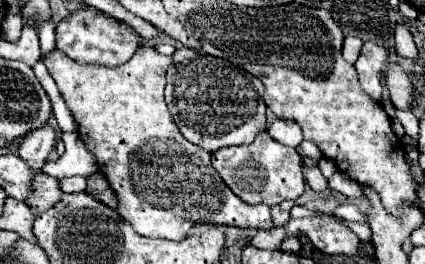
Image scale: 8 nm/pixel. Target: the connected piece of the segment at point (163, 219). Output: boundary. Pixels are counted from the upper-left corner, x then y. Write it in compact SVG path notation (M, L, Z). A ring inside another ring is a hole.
M140 45L132 59L118 67L78 65L58 49L48 53L44 61L64 103L78 121L80 139L94 153L118 195L118 213L136 233L180 241L198 223L274 229L270 207L240 201L210 165L210 153L186 141L174 125L164 101L166 71L172 65L172 57Z

